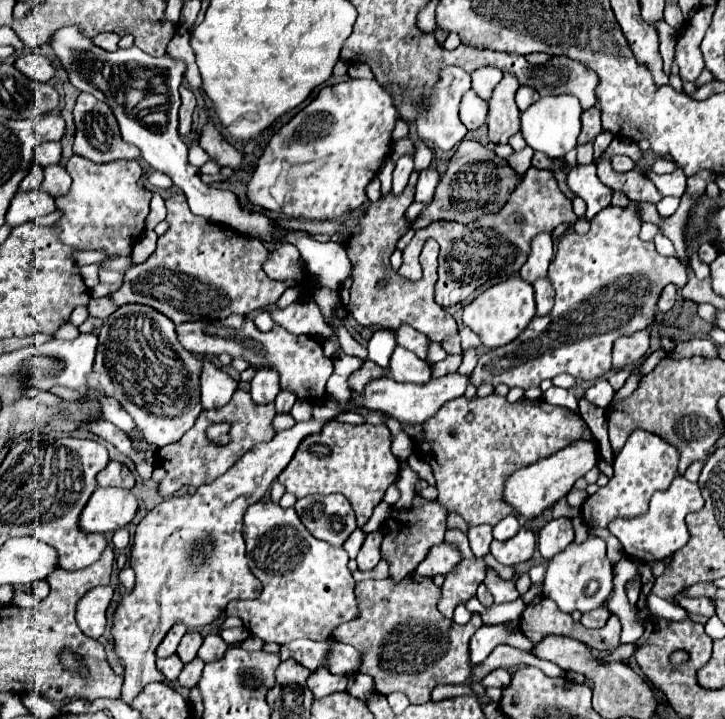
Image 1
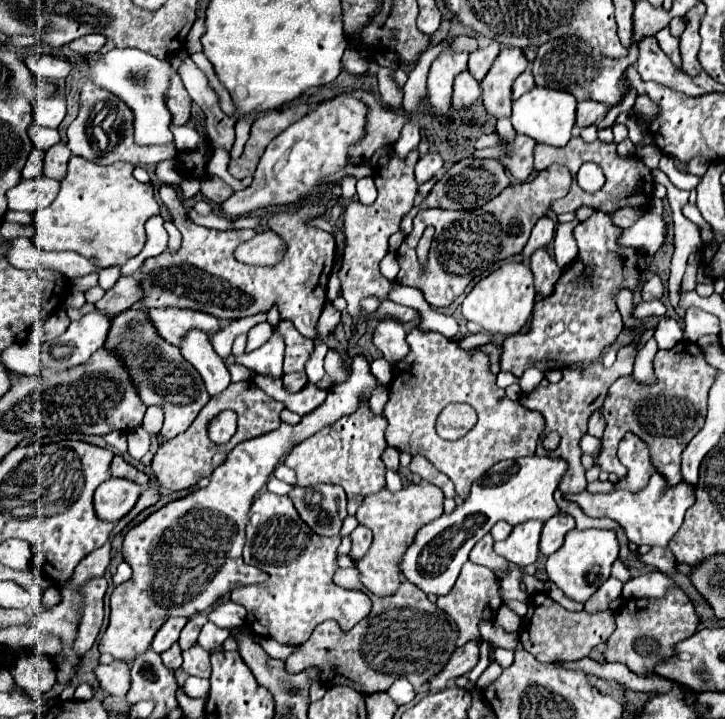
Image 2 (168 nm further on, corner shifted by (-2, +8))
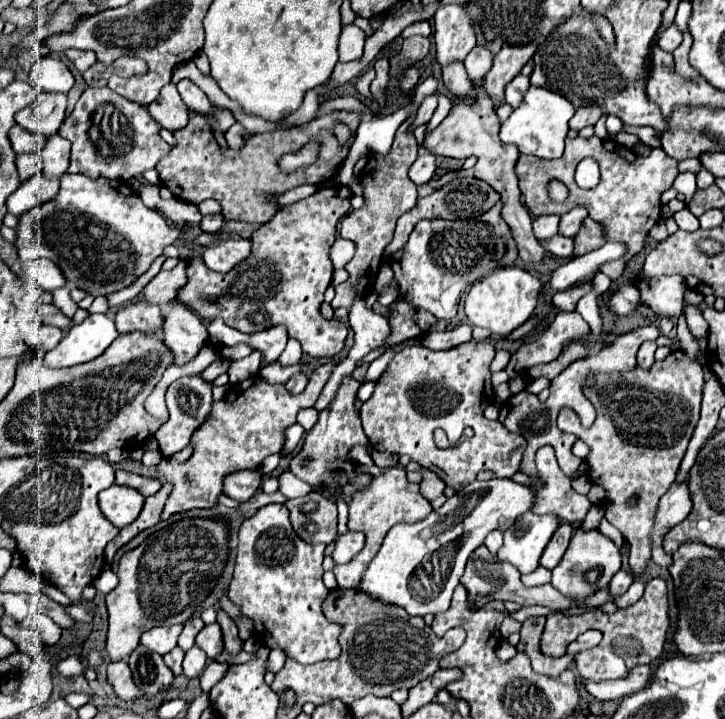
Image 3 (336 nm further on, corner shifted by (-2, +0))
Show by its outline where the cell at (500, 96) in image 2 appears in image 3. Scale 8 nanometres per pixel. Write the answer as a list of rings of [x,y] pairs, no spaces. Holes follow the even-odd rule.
[[[536,42],[520,46],[504,44],[502,50],[494,56],[492,70],[484,76],[484,90],[496,100],[504,100],[502,94],[506,84],[522,70],[522,66],[534,56],[534,52],[536,52]]]

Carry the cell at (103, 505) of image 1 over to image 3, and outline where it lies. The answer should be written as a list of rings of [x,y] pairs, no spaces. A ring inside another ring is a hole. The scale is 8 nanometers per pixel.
[[[112,484],[98,494],[98,506],[116,528],[124,528],[138,518],[144,506],[144,496],[130,486]]]

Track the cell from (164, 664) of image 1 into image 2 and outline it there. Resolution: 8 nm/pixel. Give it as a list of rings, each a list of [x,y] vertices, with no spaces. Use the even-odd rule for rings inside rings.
[[[174,644],[170,650],[162,652],[162,662],[170,670],[178,670],[182,666],[182,650],[178,644]]]

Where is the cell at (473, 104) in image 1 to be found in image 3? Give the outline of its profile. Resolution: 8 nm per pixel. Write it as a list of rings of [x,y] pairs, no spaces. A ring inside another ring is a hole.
[[[450,62],[442,66],[442,78],[444,78],[444,86],[456,96],[468,96],[474,90],[462,62]]]

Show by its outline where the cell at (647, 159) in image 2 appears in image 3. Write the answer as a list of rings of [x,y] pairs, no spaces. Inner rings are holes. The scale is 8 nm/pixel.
[[[692,172],[679,173],[672,187],[675,188],[678,193],[684,194],[686,201],[689,202],[695,194],[695,189],[697,190],[696,175]]]

